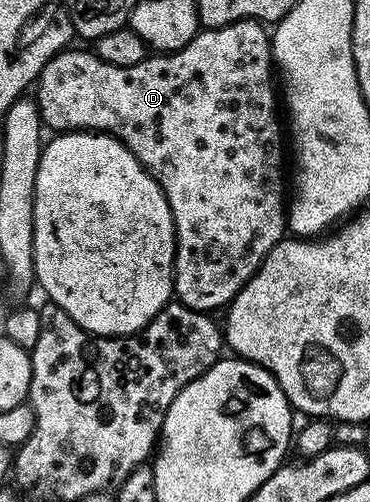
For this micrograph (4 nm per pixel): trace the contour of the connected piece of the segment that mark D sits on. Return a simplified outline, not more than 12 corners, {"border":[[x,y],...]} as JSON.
{"border":[[272,35],[48,64],[54,129],[165,192],[174,295],[214,313],[288,231]]}

